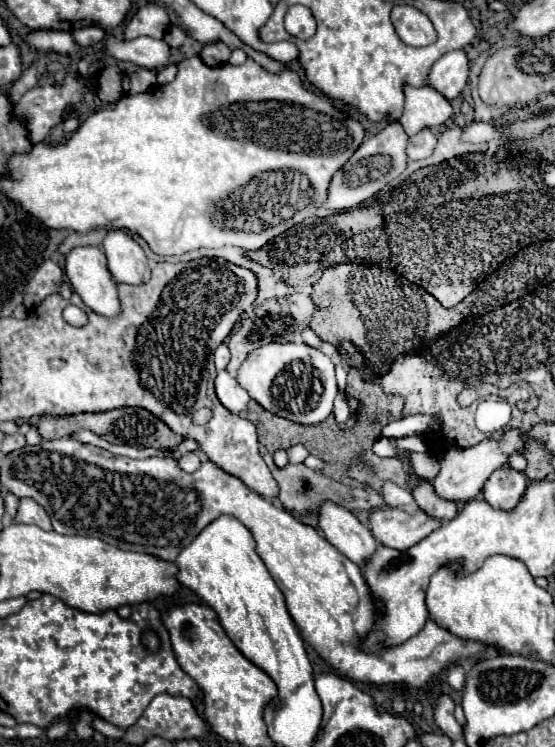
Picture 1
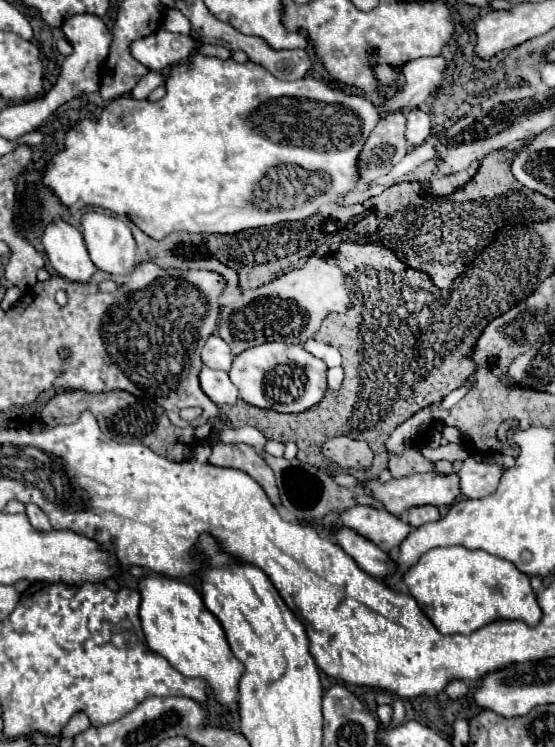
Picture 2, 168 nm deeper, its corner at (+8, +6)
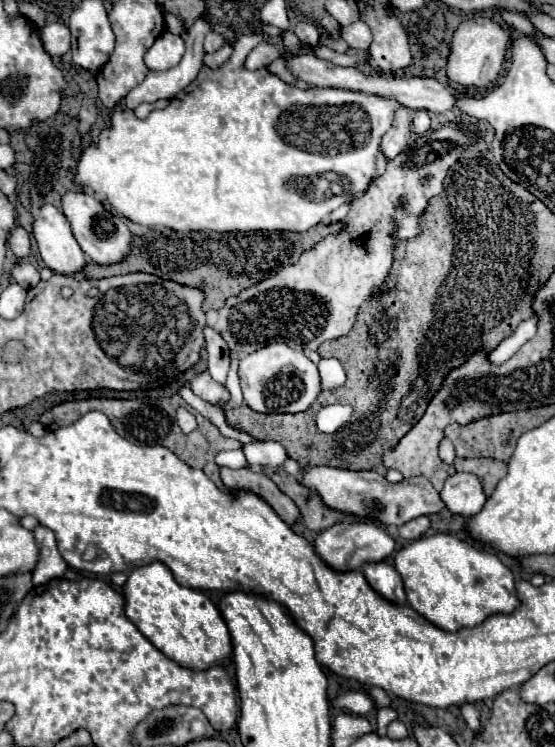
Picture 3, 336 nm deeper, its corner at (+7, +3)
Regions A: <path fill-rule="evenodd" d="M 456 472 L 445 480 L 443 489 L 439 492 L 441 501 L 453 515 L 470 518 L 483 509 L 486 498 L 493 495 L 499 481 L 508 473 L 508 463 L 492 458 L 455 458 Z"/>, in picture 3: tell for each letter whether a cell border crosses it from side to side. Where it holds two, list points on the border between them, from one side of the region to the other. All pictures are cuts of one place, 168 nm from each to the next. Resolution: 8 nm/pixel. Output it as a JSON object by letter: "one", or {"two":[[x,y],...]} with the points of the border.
{"A":{"two":[[456,472],[471,472],[478,479],[486,497]]}}

